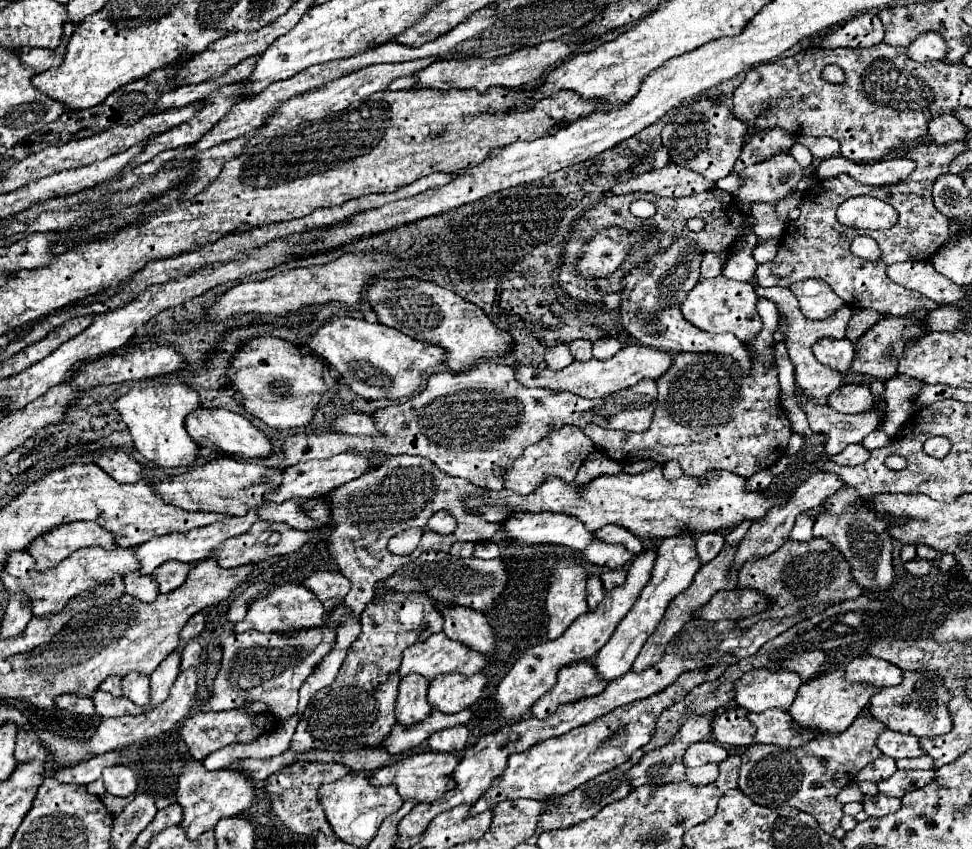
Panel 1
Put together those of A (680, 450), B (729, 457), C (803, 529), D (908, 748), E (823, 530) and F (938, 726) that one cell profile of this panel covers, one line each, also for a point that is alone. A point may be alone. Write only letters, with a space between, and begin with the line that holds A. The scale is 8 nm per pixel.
A B
C
D
E
F

